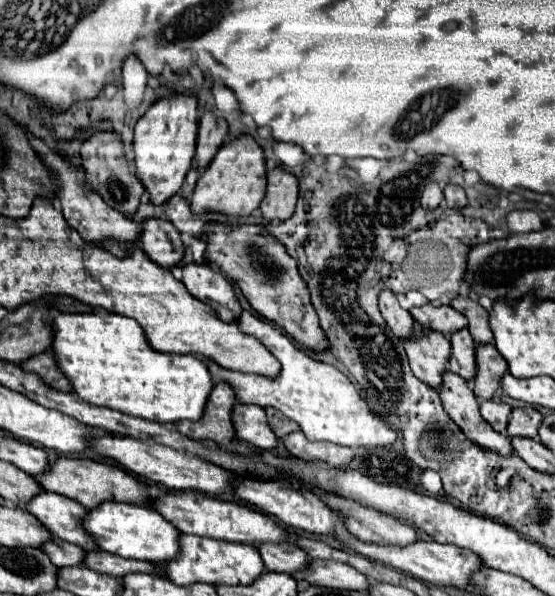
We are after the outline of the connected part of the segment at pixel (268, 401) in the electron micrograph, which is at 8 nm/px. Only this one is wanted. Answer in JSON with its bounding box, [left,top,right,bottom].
[205,310,395,448]

